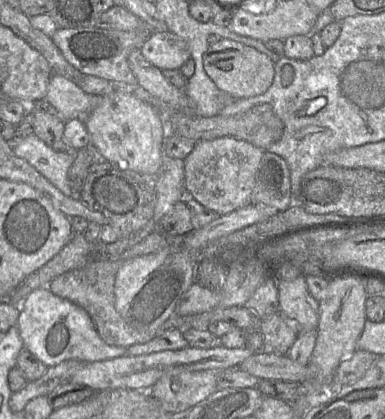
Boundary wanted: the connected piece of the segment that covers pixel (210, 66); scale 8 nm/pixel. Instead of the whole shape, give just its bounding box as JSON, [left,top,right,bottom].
[203,39,275,99]

